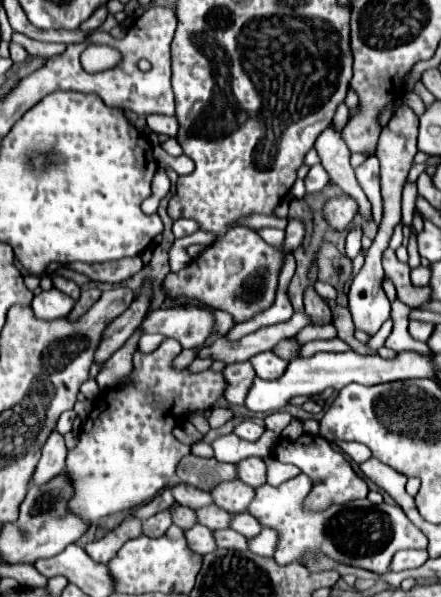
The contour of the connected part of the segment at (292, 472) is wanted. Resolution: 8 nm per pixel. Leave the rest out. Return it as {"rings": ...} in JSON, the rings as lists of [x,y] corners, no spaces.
{"rings":[[[267,456],[265,464],[267,464],[267,484],[271,484],[271,486],[281,486],[283,482],[301,474],[301,470],[297,466],[281,464],[275,456]]]}

